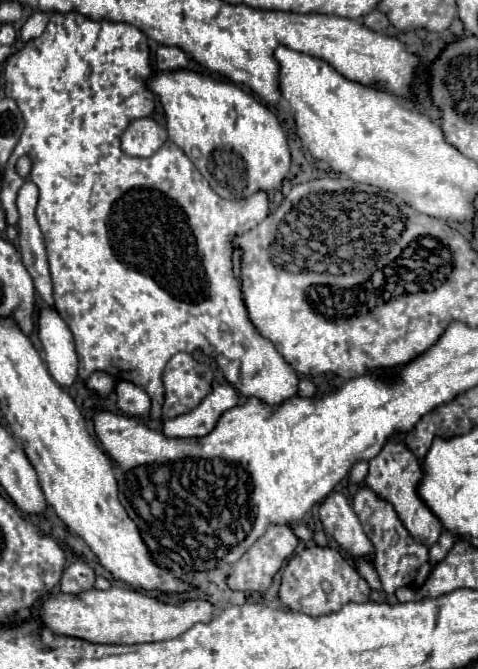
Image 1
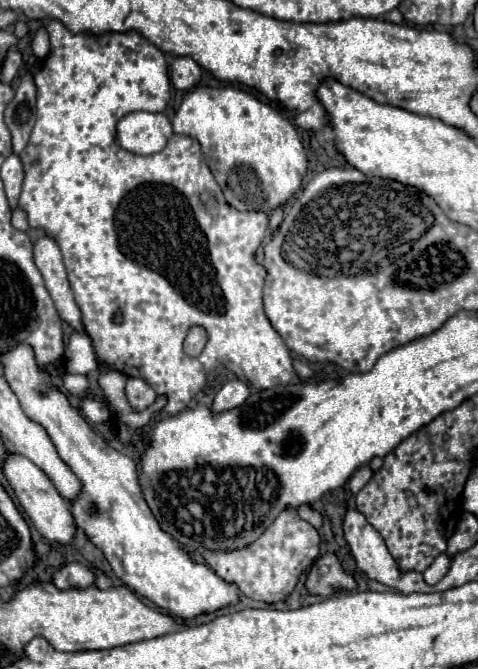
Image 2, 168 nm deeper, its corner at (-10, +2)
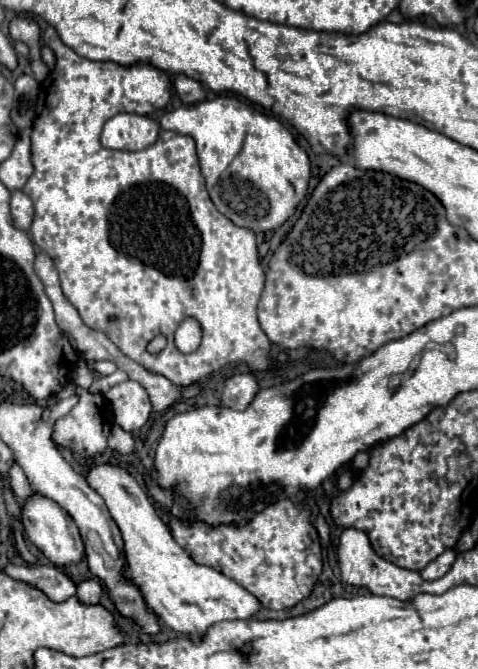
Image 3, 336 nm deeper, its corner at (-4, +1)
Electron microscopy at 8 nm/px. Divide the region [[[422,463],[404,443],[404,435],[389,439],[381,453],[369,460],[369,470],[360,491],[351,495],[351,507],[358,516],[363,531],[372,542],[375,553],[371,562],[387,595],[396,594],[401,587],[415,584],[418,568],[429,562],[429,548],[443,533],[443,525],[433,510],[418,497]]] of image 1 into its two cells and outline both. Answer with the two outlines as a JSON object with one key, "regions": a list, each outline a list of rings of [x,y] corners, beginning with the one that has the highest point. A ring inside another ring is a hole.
{"regions":[[[[397,434],[389,439],[381,453],[369,460],[369,470],[363,479],[362,487],[371,489],[378,497],[393,505],[393,509],[398,514],[398,518],[405,525],[408,533],[417,543],[432,547],[443,533],[443,525],[433,514],[433,510],[418,497],[417,485],[421,484],[422,463],[414,456],[411,449],[404,443],[404,435]]],[[[358,487],[360,491],[351,495],[351,507],[358,516],[363,531],[372,542],[375,553],[371,562],[381,581],[381,589],[387,595],[396,594],[396,590],[401,587],[413,586],[415,584],[418,568],[429,562],[429,547],[417,543],[416,540],[402,525],[398,514],[393,509],[393,505],[384,501],[371,489]]]]}

